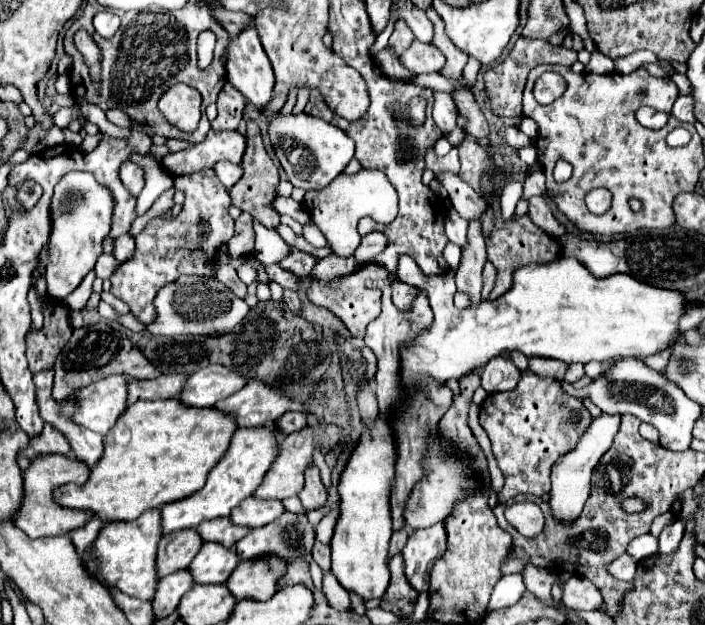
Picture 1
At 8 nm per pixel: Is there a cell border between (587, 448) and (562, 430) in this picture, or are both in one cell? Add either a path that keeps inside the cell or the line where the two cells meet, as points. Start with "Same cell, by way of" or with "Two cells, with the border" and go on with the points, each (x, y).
Two cells, with the border (550, 492), (551, 471), (553, 467), (563, 455), (574, 451), (574, 448), (576, 448), (580, 438), (590, 427), (593, 419)

